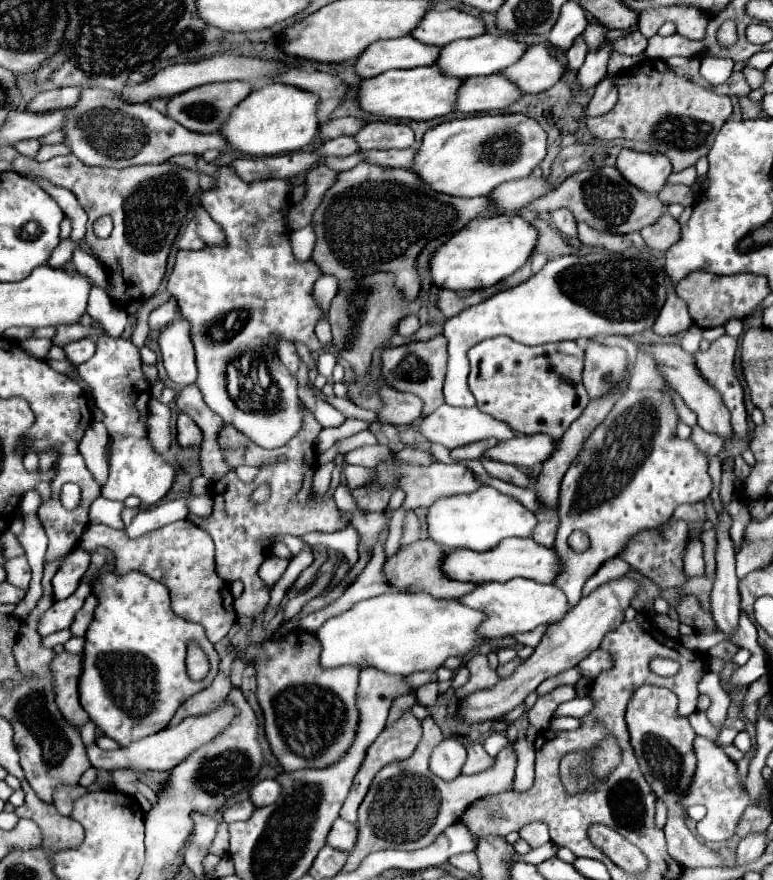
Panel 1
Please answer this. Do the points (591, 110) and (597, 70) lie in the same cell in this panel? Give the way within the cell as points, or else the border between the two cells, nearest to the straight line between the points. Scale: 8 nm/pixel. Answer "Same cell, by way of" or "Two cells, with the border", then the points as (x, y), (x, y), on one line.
Two cells, with the border (591, 93), (597, 87), (597, 84), (599, 84), (601, 80), (606, 79), (608, 75)

